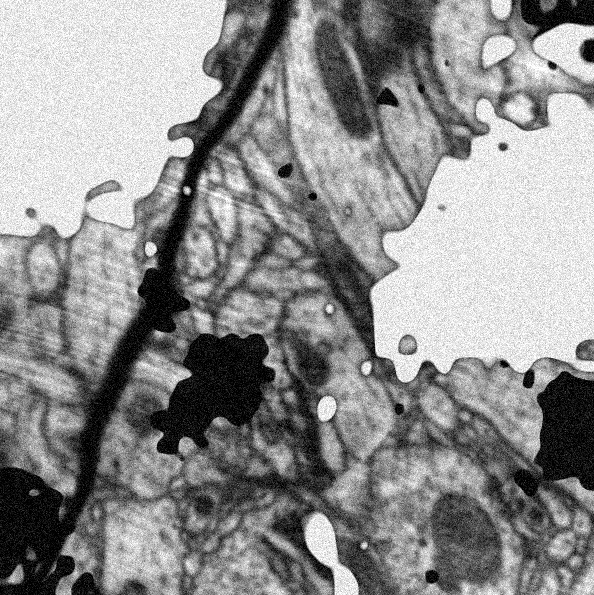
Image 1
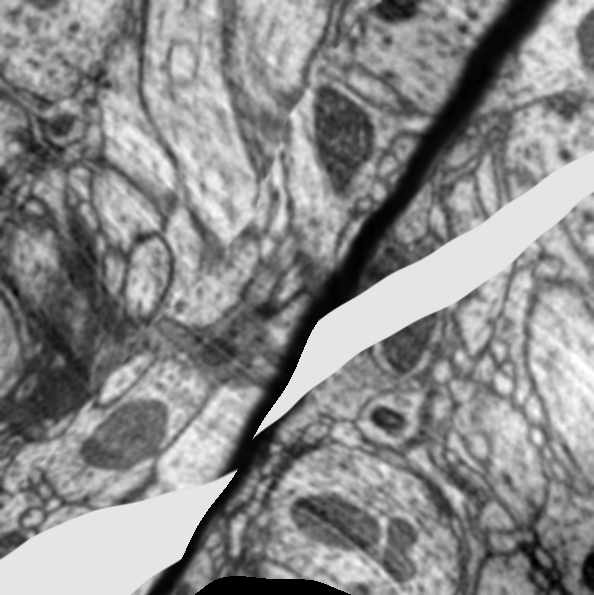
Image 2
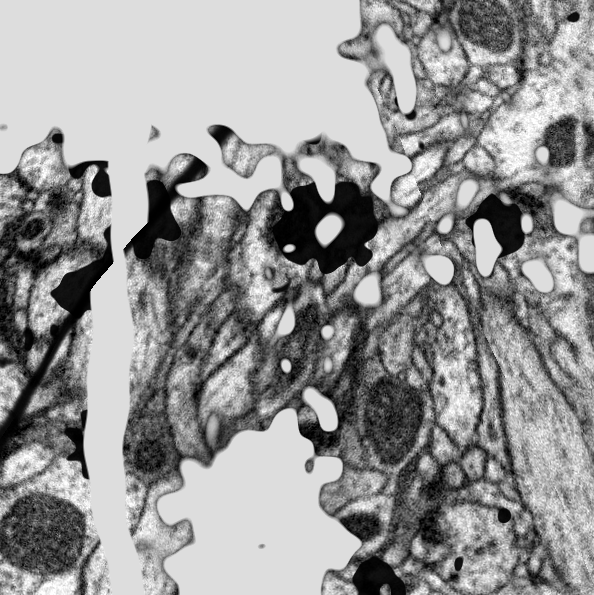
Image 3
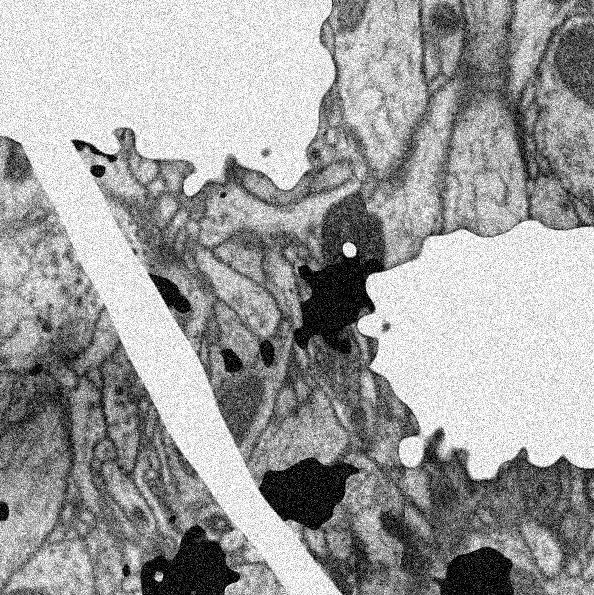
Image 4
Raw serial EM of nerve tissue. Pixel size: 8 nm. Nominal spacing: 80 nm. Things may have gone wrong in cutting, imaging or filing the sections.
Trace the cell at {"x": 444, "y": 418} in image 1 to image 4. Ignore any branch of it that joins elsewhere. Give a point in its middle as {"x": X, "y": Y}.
{"x": 549, "y": 556}

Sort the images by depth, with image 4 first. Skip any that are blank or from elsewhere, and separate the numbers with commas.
4, 2, 3, 1

